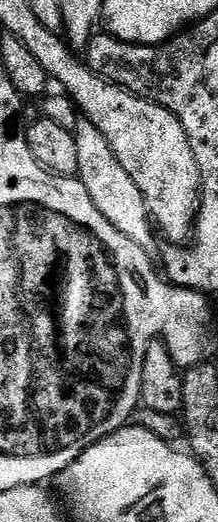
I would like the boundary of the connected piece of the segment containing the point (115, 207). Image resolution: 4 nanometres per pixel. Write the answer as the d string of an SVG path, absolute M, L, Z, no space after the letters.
M81 120L75 129L75 149L79 156L79 168L76 177L81 179L83 188L87 188L87 196L95 200L95 208L123 232L135 244L149 248L152 247L153 234L155 238L155 226L149 216L149 209L143 200L143 192L135 188L135 180L127 176L123 164L115 160L115 152L111 152L111 144L107 144L107 136L95 128L95 124Z

